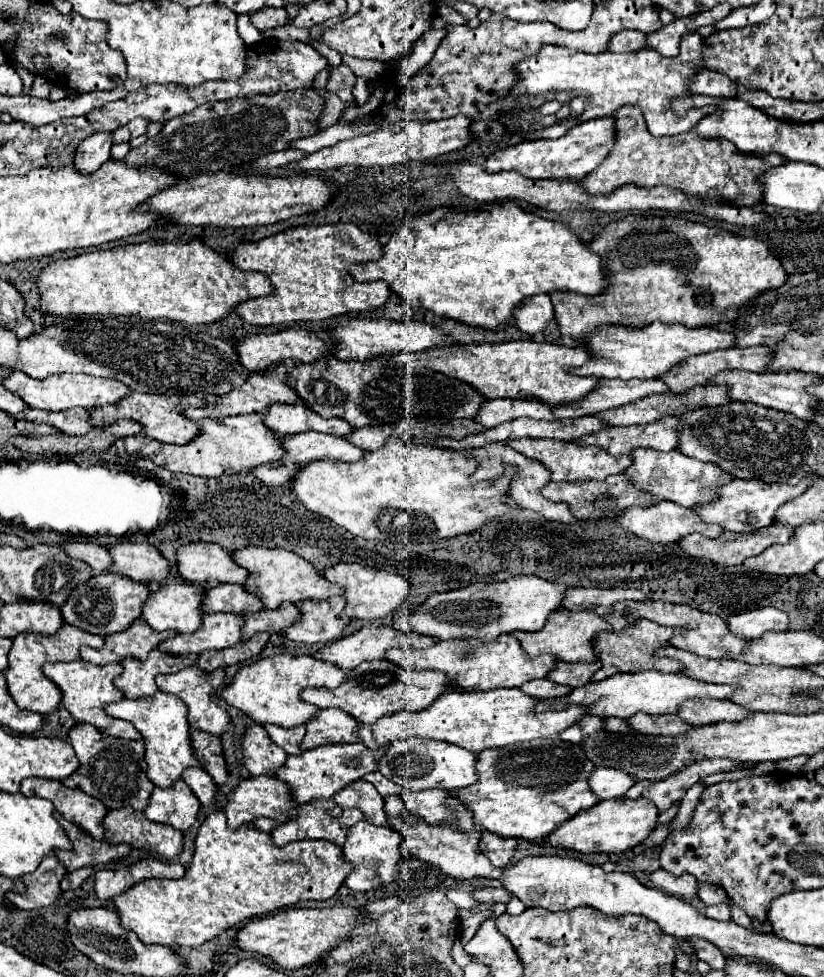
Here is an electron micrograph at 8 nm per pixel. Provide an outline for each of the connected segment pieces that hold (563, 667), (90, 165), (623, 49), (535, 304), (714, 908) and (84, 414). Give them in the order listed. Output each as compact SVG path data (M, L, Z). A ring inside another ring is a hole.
M559 661L553 669L553 673L549 673L547 679L561 683L561 685L571 685L571 687L581 687L585 683L591 681L593 673L601 667L601 661L593 661L593 663L565 663Z
M95 133L75 149L75 167L79 173L95 173L111 157L111 133Z
M623 29L615 33L607 43L607 51L613 53L633 53L643 47L645 47L645 33L631 31L631 29Z
M541 295L531 297L529 301L525 301L525 305L521 305L515 323L519 331L523 331L525 335L535 335L543 333L545 327L551 323L551 319L553 319L553 303L549 295Z
M711 905L707 907L707 917L711 919L717 919L717 921L731 921L731 907L729 905Z
M27 409L23 413L23 419L35 421L35 423L49 423L61 429L67 435L85 435L93 429L91 417L87 409L69 409L61 413L49 413L49 411L37 411L37 409Z

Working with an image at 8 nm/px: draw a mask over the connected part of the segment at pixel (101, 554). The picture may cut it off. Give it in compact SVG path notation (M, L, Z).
M77 541L77 543L67 543L65 551L69 553L69 557L85 561L87 565L91 565L93 573L107 573L109 567L113 565L113 559L109 555L107 547L95 545L95 543L85 543L85 541Z

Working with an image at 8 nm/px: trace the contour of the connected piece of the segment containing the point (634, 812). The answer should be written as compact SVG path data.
M645 797L605 799L591 809L577 813L569 821L565 821L565 825L557 827L549 837L549 843L553 847L573 849L579 853L621 853L643 843L657 827L657 817L659 809Z

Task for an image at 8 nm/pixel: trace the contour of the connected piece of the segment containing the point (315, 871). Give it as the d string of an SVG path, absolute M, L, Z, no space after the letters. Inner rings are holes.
M217 809L207 813L199 827L195 855L183 879L145 879L113 903L123 927L135 931L143 943L197 947L251 917L307 899L329 899L351 871L353 865L331 841L295 841L281 849L253 823L229 829L225 813Z

